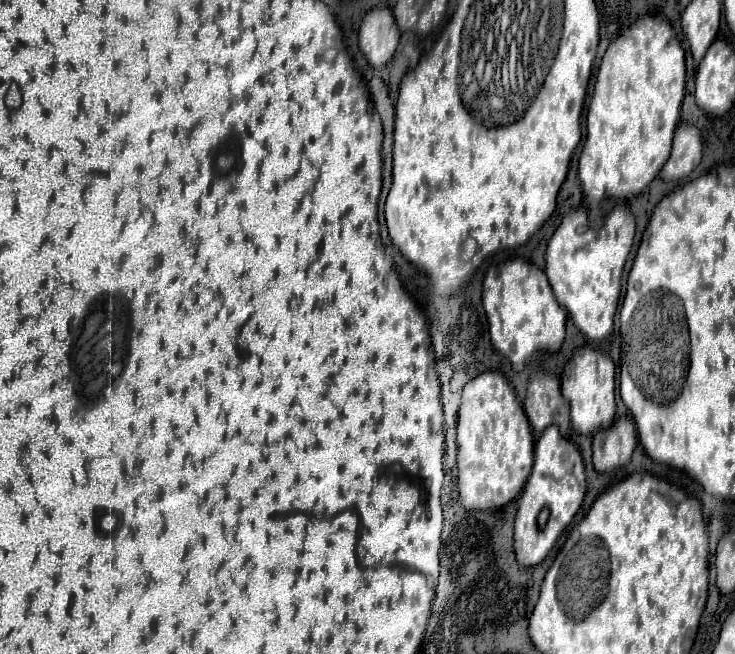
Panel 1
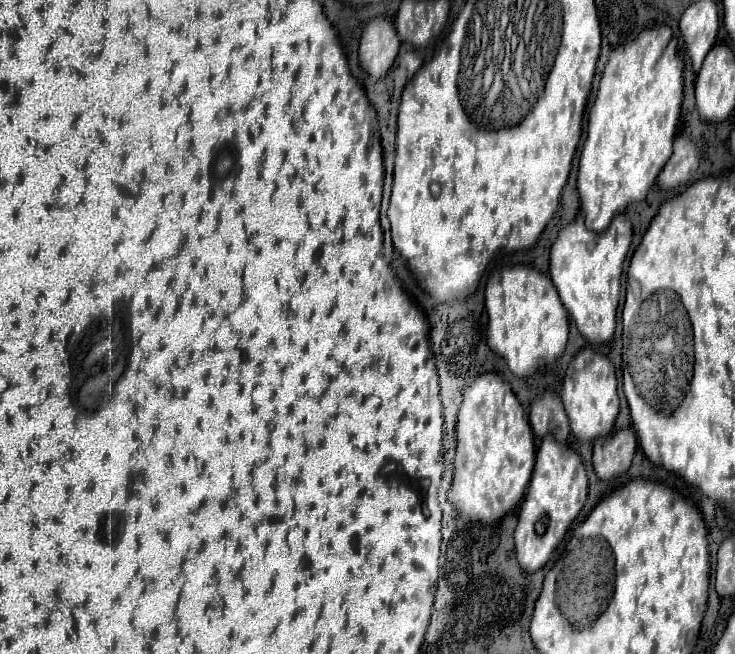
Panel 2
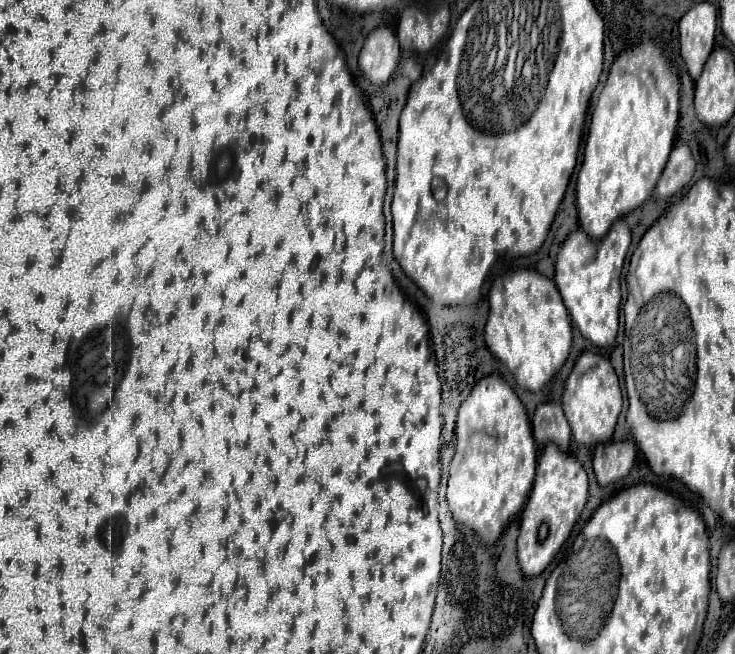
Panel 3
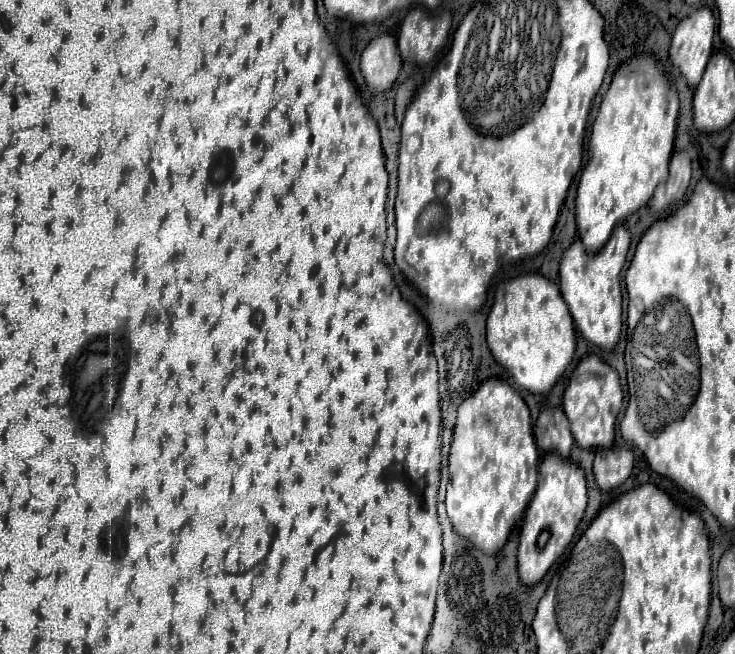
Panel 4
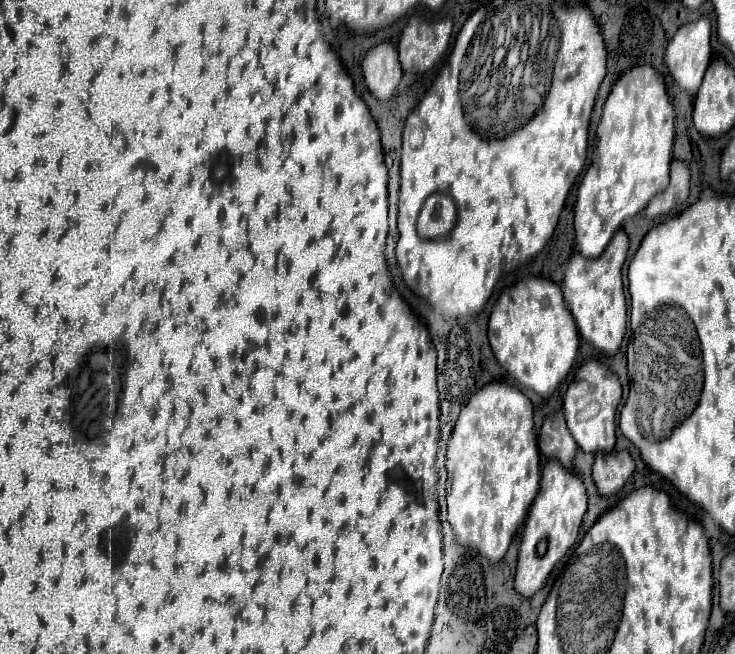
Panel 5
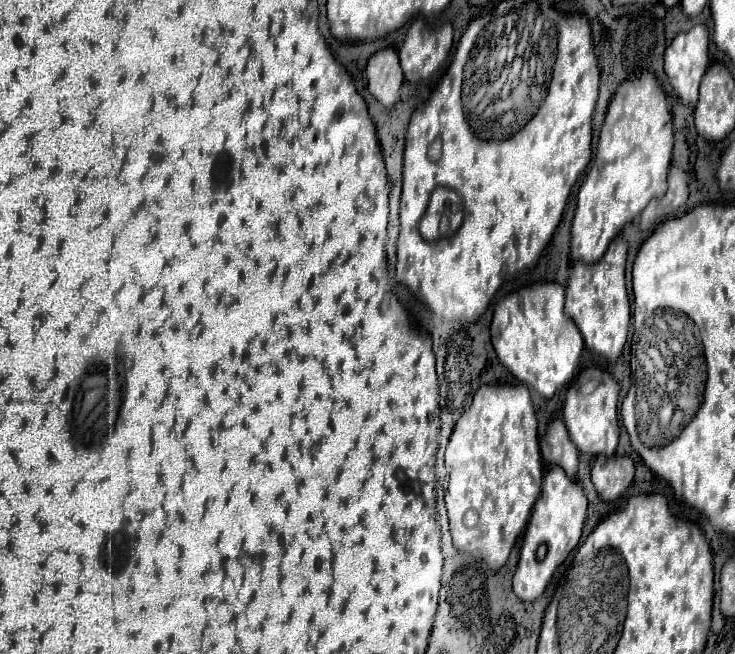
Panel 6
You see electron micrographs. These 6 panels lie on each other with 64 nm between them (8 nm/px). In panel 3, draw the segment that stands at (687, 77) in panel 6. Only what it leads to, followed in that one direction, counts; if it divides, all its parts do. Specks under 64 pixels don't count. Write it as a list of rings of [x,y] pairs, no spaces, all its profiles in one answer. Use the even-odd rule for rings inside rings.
[[[710,2],[694,4],[678,22],[680,56],[684,58],[690,76],[696,80],[712,52],[716,34],[716,8]]]

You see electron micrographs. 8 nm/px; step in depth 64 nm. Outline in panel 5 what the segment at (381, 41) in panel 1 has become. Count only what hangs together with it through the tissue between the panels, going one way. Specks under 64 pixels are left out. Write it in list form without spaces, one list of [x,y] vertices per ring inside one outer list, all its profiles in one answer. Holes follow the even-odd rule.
[[[386,40],[370,48],[362,60],[362,72],[366,86],[378,100],[392,98],[402,78],[396,46]]]

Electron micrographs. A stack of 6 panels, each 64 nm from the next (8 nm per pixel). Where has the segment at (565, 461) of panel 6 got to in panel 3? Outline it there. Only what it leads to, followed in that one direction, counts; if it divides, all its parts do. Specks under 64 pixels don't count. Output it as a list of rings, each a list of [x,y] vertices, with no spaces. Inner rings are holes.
[[[544,402],[536,406],[532,416],[532,432],[538,444],[554,442],[562,452],[570,446],[570,426],[560,402]]]

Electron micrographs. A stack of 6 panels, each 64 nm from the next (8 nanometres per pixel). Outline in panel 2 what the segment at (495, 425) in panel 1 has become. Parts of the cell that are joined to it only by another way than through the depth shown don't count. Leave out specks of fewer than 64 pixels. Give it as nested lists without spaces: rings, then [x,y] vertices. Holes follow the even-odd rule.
[[[488,372],[478,376],[462,394],[456,422],[456,460],[450,502],[468,520],[496,522],[524,498],[532,476],[536,444],[524,408],[502,376]]]

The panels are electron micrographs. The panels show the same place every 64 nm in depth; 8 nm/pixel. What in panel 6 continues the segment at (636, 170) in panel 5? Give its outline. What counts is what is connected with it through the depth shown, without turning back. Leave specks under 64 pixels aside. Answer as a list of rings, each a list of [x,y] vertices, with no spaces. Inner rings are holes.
[[[644,70],[638,78],[624,80],[610,100],[606,120],[600,128],[596,160],[578,190],[570,240],[572,260],[598,262],[624,224],[632,222],[652,198],[660,198],[666,192],[672,140],[672,114],[656,76]]]

